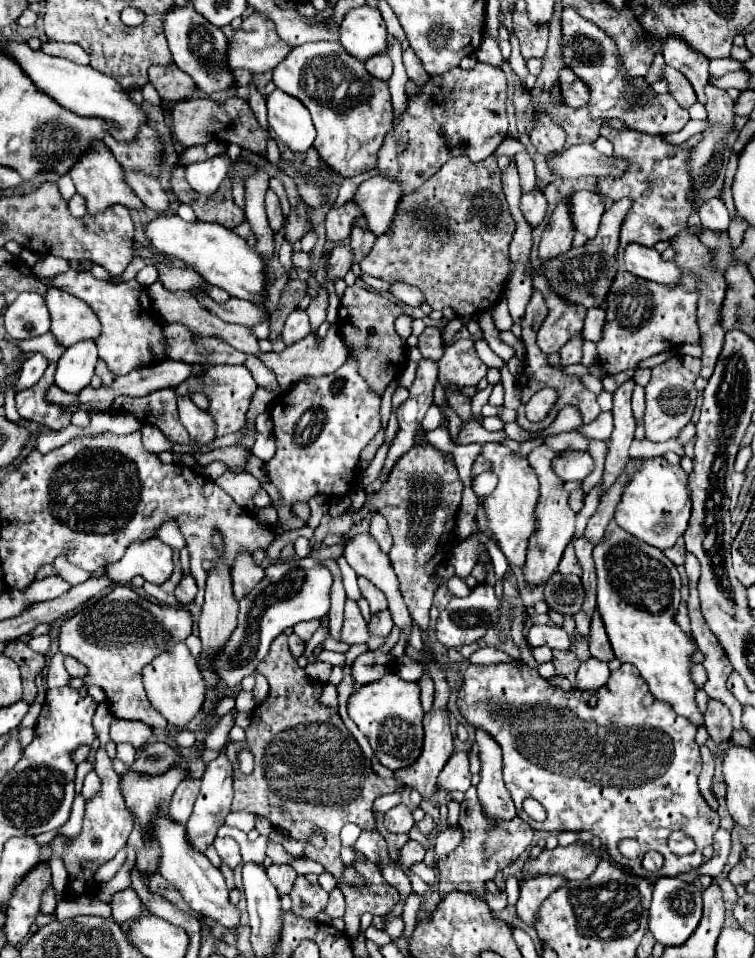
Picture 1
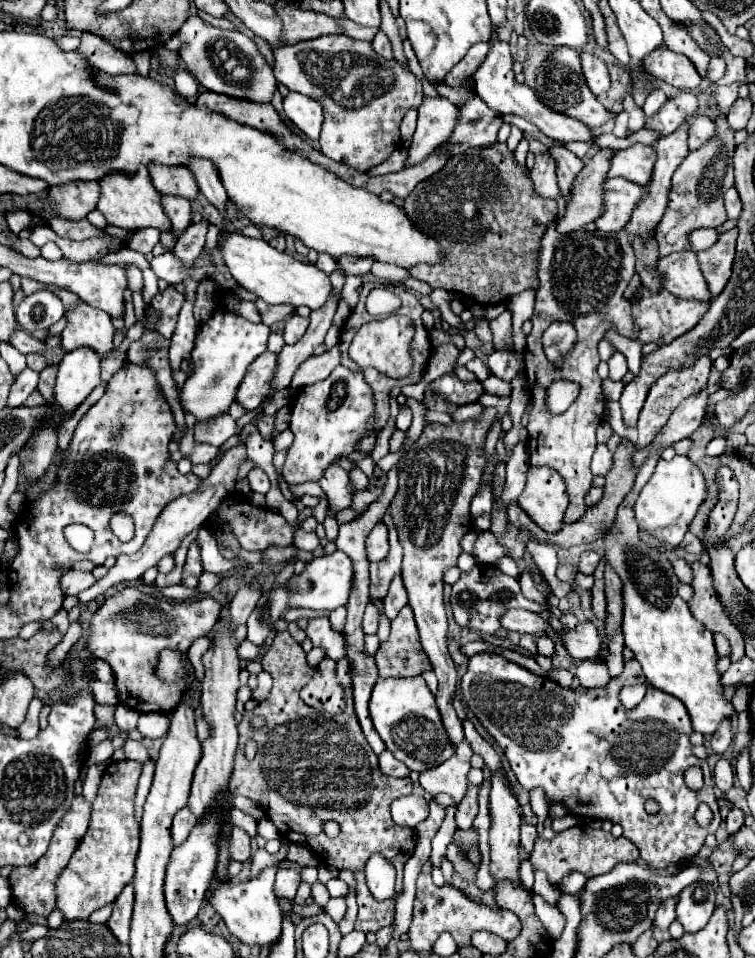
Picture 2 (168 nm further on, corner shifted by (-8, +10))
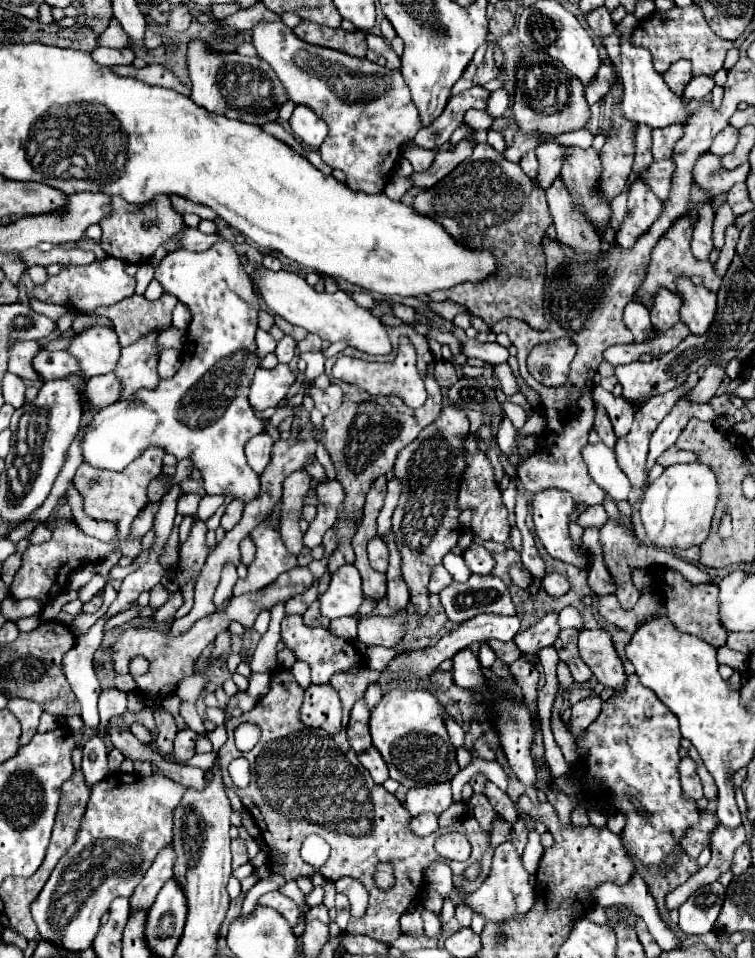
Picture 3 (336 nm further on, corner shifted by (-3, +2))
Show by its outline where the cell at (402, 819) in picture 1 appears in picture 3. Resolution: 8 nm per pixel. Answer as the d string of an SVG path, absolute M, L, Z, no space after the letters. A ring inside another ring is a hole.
M421 814L421 816L415 816L409 820L409 830L415 834L415 836L427 836L427 834L433 834L437 830L437 814Z

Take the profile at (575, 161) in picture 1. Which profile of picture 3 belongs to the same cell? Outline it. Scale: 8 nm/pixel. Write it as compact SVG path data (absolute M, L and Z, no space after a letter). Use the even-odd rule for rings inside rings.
M657 160L657 162L651 162L645 170L641 170L637 180L645 180L649 190L657 198L665 200L669 196L669 182L671 182L673 170L675 170L675 164L671 160Z

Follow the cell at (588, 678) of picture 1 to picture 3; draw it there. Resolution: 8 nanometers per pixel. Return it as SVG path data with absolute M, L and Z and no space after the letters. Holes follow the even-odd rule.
M591 694L591 696L583 698L581 702L573 704L571 706L571 720L573 720L571 722L571 732L581 734L597 718L597 712L601 710L601 704L603 704L603 700L597 694Z

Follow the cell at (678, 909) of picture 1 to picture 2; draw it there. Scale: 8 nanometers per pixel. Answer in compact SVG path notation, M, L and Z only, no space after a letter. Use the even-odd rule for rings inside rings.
M696 880L680 892L680 902L676 908L676 918L682 922L686 932L702 930L716 908L716 888Z

